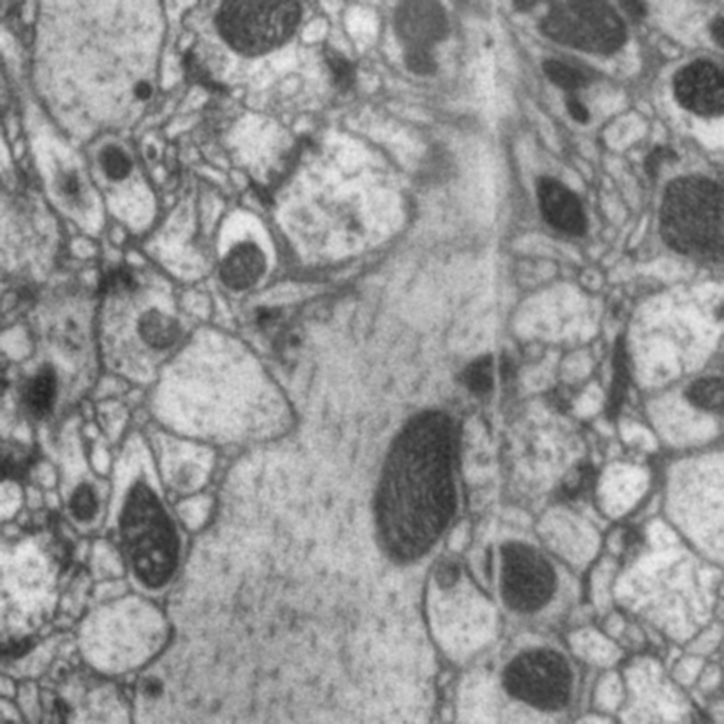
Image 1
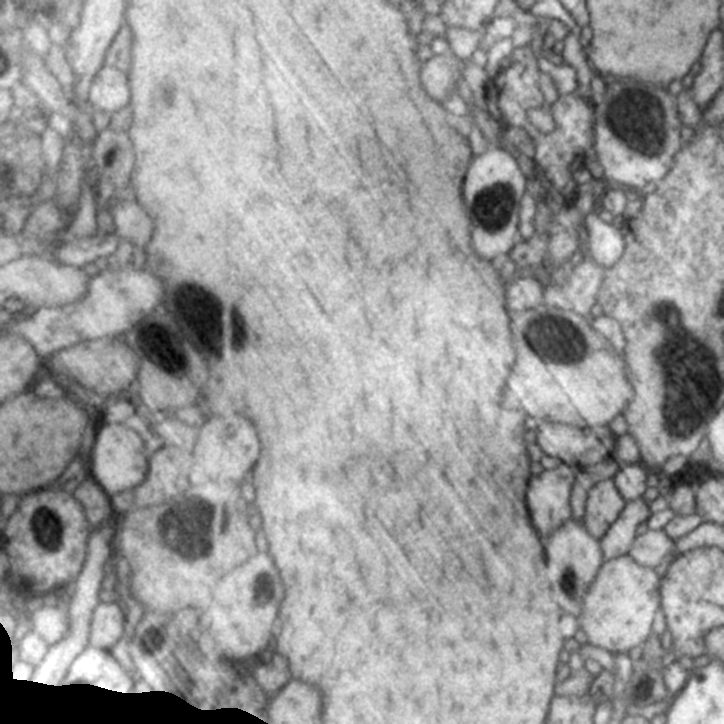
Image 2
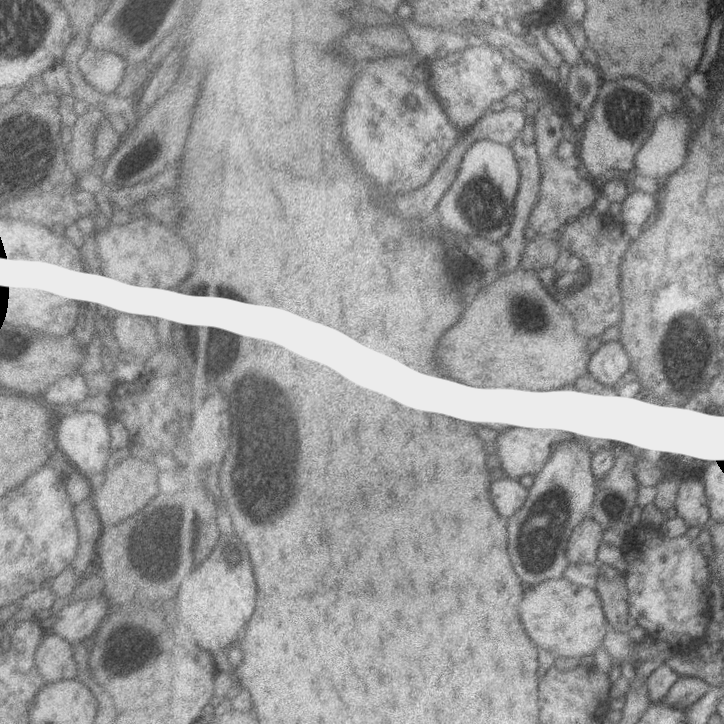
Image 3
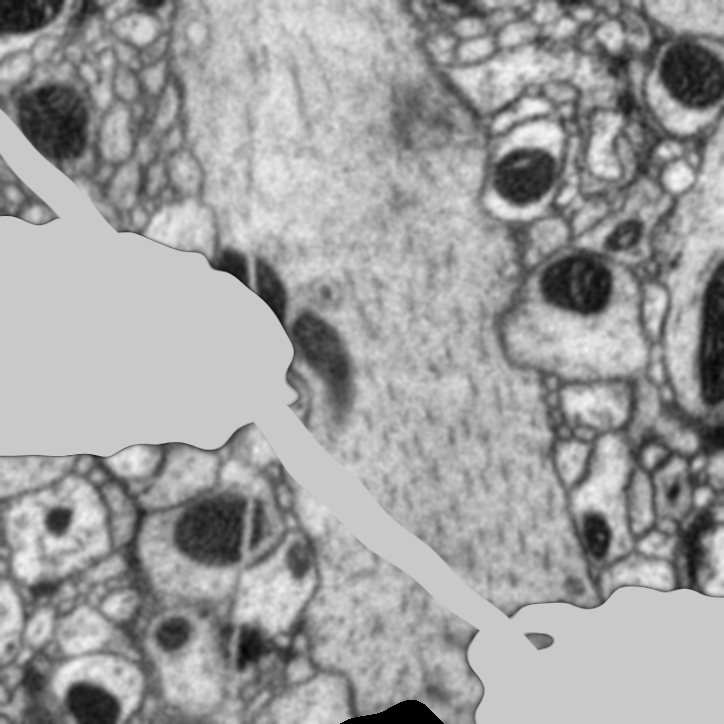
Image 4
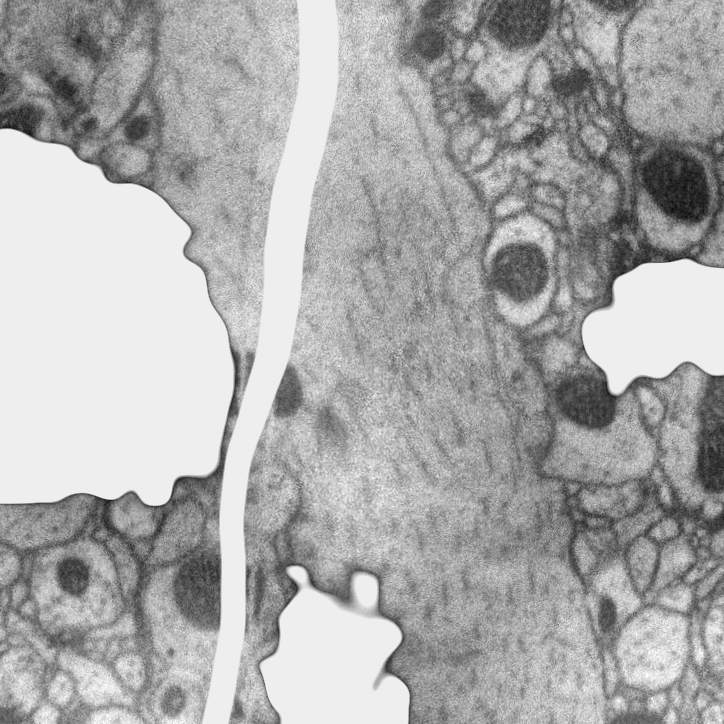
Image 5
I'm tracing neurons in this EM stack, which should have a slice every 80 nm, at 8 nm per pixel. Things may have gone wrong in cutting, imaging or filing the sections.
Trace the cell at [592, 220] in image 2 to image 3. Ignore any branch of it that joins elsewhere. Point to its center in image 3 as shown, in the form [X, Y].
[637, 209]

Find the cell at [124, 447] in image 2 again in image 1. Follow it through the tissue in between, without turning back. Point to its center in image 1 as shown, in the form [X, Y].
[621, 487]

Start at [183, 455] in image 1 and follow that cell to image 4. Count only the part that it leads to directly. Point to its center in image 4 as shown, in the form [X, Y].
[605, 407]

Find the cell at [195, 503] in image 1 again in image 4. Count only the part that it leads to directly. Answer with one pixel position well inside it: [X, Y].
[573, 460]

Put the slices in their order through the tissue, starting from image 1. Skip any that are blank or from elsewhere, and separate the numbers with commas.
1, 3, 4, 5, 2

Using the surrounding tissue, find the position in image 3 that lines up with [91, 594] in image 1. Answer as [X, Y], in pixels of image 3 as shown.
[592, 583]

